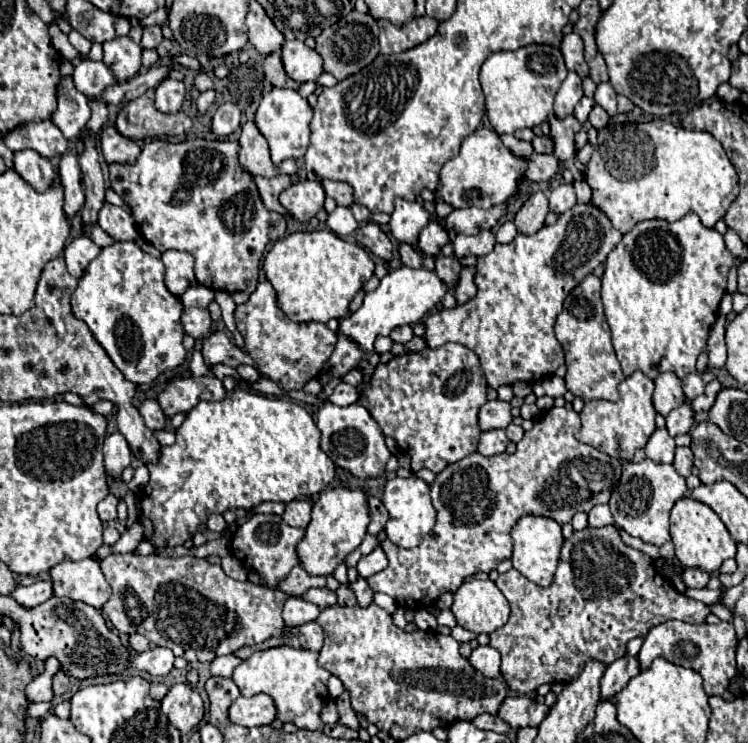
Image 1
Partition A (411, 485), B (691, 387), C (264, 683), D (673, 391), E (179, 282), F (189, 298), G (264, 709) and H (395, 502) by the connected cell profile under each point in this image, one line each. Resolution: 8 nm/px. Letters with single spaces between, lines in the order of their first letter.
A H
B
C
D
E
F
G

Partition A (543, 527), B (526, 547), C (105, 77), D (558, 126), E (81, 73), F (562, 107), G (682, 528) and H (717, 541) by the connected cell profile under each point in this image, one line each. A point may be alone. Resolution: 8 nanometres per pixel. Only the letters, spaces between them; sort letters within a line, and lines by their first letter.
A B
C E
D
F
G H

